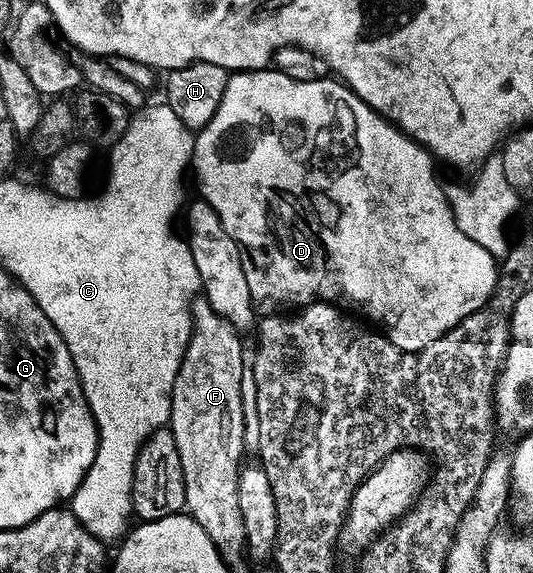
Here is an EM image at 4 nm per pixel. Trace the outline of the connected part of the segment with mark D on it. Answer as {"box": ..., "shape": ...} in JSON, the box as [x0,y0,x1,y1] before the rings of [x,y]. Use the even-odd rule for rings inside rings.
{"box":[192,67,500,353],"shape":[[[267,67],[264,69],[244,69],[230,73],[228,83],[224,87],[224,99],[220,99],[220,107],[216,111],[216,115],[212,115],[212,119],[208,119],[208,123],[203,129],[197,130],[194,139],[194,156],[192,158],[192,169],[198,172],[198,189],[201,200],[207,201],[216,213],[220,215],[220,223],[228,231],[228,235],[232,235],[232,239],[243,250],[242,266],[244,267],[244,275],[248,279],[248,291],[252,291],[252,299],[254,300],[254,308],[259,314],[274,315],[279,310],[286,311],[289,305],[298,305],[294,307],[305,307],[315,303],[329,303],[341,307],[343,310],[349,311],[351,314],[357,315],[359,318],[365,319],[367,322],[373,323],[375,326],[384,330],[384,336],[396,346],[397,349],[403,349],[406,353],[418,353],[424,347],[428,347],[432,343],[436,343],[436,339],[440,339],[448,331],[452,331],[452,327],[456,327],[464,319],[468,319],[468,315],[473,313],[481,313],[487,308],[492,291],[496,287],[496,279],[500,272],[499,262],[488,252],[484,251],[484,247],[480,247],[480,243],[475,243],[472,239],[468,239],[468,235],[464,235],[464,231],[460,231],[460,227],[456,227],[456,219],[452,215],[452,207],[446,198],[446,191],[443,182],[438,182],[438,177],[434,174],[435,158],[431,157],[418,141],[403,133],[397,124],[385,121],[378,112],[368,107],[368,103],[364,103],[358,98],[345,83],[337,79],[323,79],[321,81],[293,81],[288,79],[288,75],[284,75],[278,69]]]}

